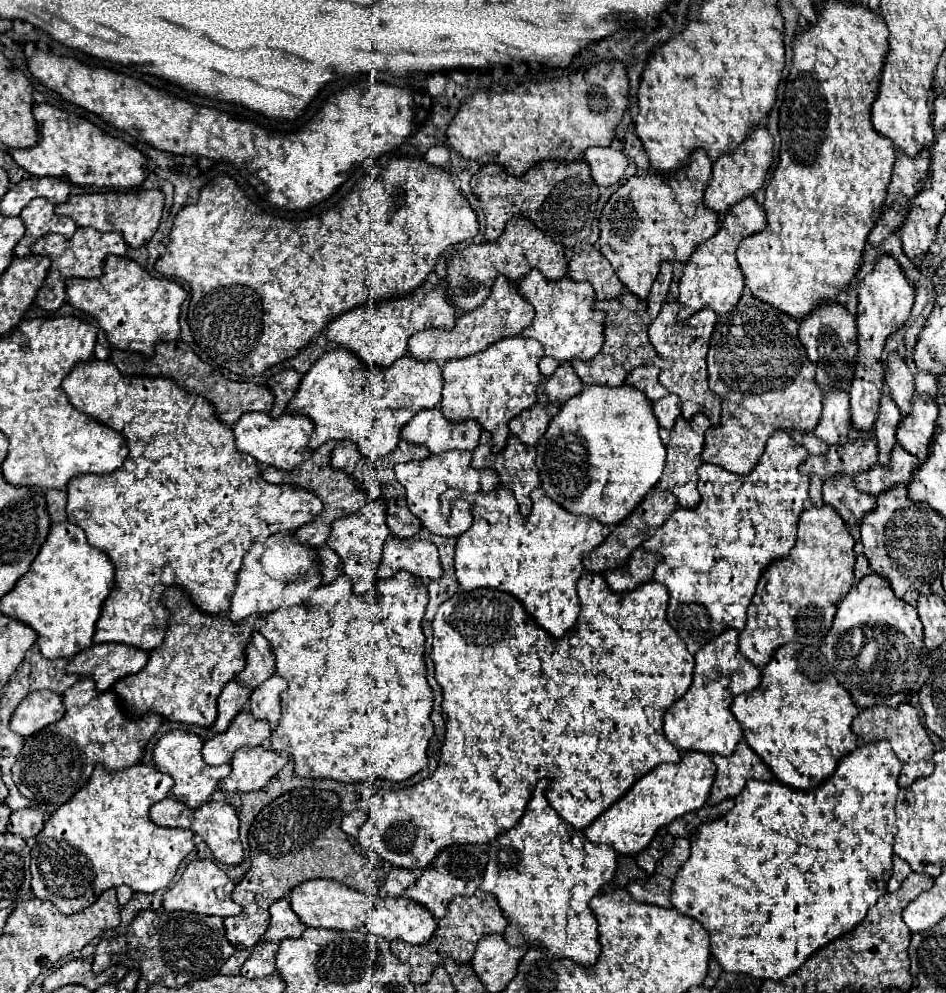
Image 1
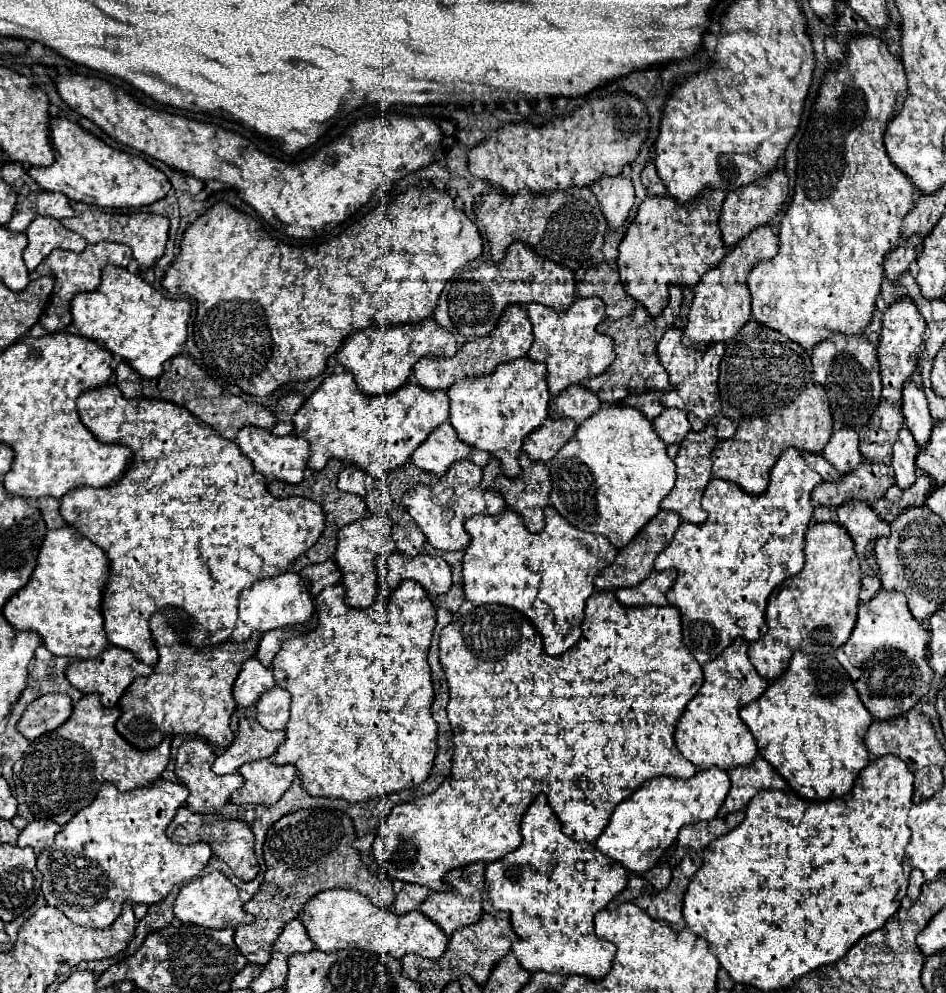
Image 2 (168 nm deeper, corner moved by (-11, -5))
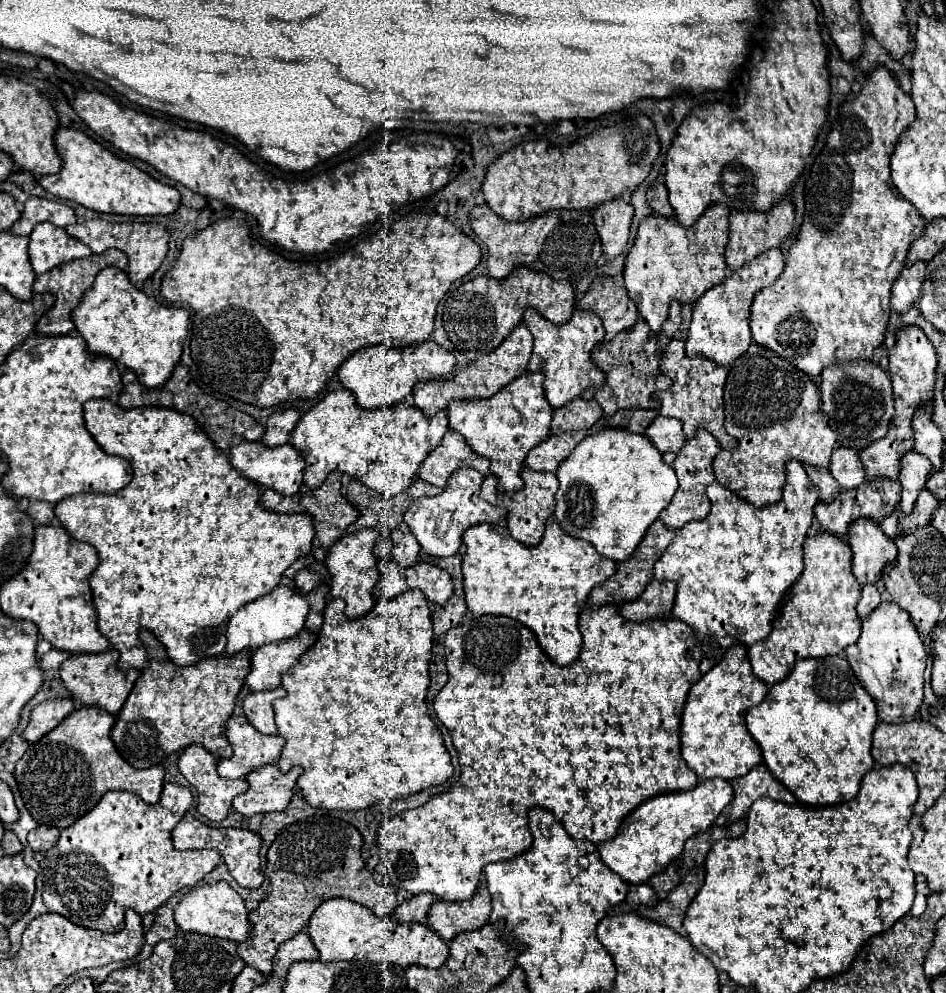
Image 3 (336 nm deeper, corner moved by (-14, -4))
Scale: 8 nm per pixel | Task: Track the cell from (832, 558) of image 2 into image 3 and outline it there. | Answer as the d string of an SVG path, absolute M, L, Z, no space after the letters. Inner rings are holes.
M817 533L803 543L805 569L791 589L779 619L773 621L771 635L747 649L747 659L755 677L775 685L791 673L795 659L839 655L859 639L861 621L855 607L861 597L861 585L851 573L851 547L833 533Z

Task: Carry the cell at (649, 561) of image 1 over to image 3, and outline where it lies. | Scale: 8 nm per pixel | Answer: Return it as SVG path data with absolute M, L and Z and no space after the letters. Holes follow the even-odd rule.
M651 581L639 597L639 601L631 601L619 609L619 613L629 621L651 621L651 619L665 619L671 615L673 601L675 601L675 581Z

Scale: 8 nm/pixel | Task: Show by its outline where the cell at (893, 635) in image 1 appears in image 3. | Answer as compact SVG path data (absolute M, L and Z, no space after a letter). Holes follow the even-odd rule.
M883 601L873 613L863 617L861 637L855 645L847 647L845 653L857 679L867 693L873 695L877 715L883 723L905 723L915 717L919 705L923 703L923 671L927 655L917 629L899 605Z

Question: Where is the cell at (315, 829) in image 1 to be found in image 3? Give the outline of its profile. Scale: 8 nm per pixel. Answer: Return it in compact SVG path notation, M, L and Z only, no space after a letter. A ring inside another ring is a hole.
M309 817L283 829L267 851L265 875L271 881L271 893L259 903L259 909L249 913L253 929L247 941L237 947L237 953L249 967L267 977L279 943L297 935L323 901L345 897L365 905L377 917L389 917L397 907L395 889L375 883L371 871L363 863L359 865L359 831L333 817Z

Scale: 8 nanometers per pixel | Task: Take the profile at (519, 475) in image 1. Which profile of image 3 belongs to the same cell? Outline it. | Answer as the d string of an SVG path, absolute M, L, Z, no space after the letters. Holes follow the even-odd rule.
M523 469L523 481L525 481L525 487L521 491L515 491L515 493L499 493L495 487L497 487L497 479L495 477L487 477L481 485L481 497L495 505L495 507L503 507L507 509L507 529L511 533L513 539L521 541L523 545L529 545L529 547L535 547L541 537L543 537L543 531L545 531L545 523L547 519L553 515L555 511L555 493L559 489L559 481L555 477L555 473L539 473L539 471L533 471L533 469Z

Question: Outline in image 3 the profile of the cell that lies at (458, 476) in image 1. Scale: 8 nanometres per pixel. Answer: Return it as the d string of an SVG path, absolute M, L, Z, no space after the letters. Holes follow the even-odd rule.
M459 469L451 475L447 487L435 495L435 497L423 497L415 501L403 521L409 525L413 535L417 537L421 549L431 555L431 557L451 557L459 551L461 547L461 537L467 527L477 525L477 523L497 523L505 519L505 509L487 505L479 493L481 493L481 483L485 475L481 475L475 469Z

